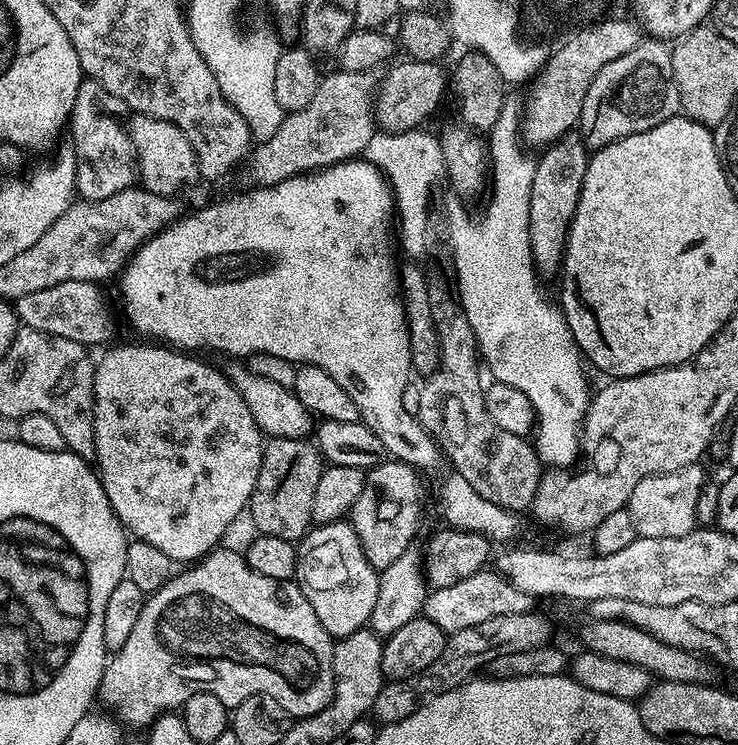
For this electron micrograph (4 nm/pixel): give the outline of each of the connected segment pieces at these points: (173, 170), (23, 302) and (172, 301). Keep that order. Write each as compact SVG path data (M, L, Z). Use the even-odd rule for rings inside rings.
M139 114L131 117L126 127L128 137L136 151L136 170L139 183L148 192L159 196L177 195L183 184L192 184L200 176L200 166L196 162L196 155L190 146L188 136L178 126L166 122L162 118L153 116L141 116Z
M73 278L62 281L58 286L50 286L50 290L34 290L34 294L26 294L14 301L16 319L25 328L70 338L85 346L107 345L112 336L112 316L104 305L100 287L99 283L85 278Z
M353 158L353 159L350 159L350 160L344 160L344 161L343 161L343 162L342 162L342 163L340 163L340 164L331 164L331 165L330 165L330 166L329 166L329 167L328 167L328 168L321 168L321 169L319 169L319 170L317 170L317 171L315 171L315 172L305 172L305 173L304 173L304 175L302 175L302 176L291 176L291 177L290 177L290 178L286 178L286 179L285 179L285 180L283 180L283 181L282 181L282 182L278 182L278 183L277 183L277 184L275 184L275 185L274 185L274 186L270 186L270 187L269 187L269 188L265 188L265 187L263 187L263 186L256 186L256 187L253 187L253 188L252 188L252 189L251 189L251 190L252 190L252 191L253 191L253 192L244 192L244 193L242 193L242 194L241 194L241 196L232 196L232 197L230 197L230 198L229 198L229 200L220 200L220 201L218 201L218 202L217 202L217 204L208 204L208 205L206 205L206 206L205 206L205 208L200 208L200 209L198 209L198 210L197 210L197 212L192 212L192 213L190 213L190 214L189 214L189 216L188 216L188 213L187 213L187 214L184 214L184 215L181 215L181 217L180 217L180 219L178 219L178 220L175 220L175 221L174 221L174 223L173 223L173 224L170 224L170 225L168 225L168 227L166 227L166 228L164 228L164 229L162 229L162 231L161 231L161 232L159 232L159 234L157 234L157 235L156 235L156 236L152 236L152 237L150 237L150 238L149 238L149 239L148 239L148 240L147 240L147 241L146 241L146 242L145 242L145 243L144 243L144 245L142 245L142 246L141 246L141 247L140 247L140 248L139 248L139 249L138 249L138 251L136 251L136 253L134 253L134 254L133 254L133 255L132 255L132 258L131 258L131 260L129 260L129 261L128 261L128 263L127 263L127 264L125 264L125 266L124 266L124 271L123 271L123 272L121 272L121 273L120 273L120 275L119 275L119 277L118 277L118 283L120 283L120 296L121 296L121 298L122 298L122 299L124 299L124 312L125 312L125 314L126 314L126 315L128 315L128 320L129 320L129 322L130 322L130 323L132 323L132 324L133 324L133 326L134 326L134 327L136 327L136 328L137 328L137 330L138 330L138 331L140 331L140 332L141 332L141 334L142 334L142 335L144 335L144 336L148 336L148 335L152 335L152 336L153 336L153 338L154 338L154 339L156 339L156 340L153 340L153 341L156 341L156 342L163 342L163 343L164 343L164 344L165 344L165 345L168 345L168 346L171 346L171 347L172 347L172 348L173 348L173 349L176 349L176 350L196 350L196 349L192 349L192 348L209 348L209 350L210 350L210 351L212 351L212 352L225 352L225 354L226 354L226 355L228 355L228 356L232 356L232 357L228 357L228 358L249 358L249 357L252 357L252 356L256 356L256 355L268 355L268 356L273 356L273 357L274 357L274 358L280 358L280 359L286 359L286 360L288 360L288 361L290 361L290 363L292 363L292 364L294 364L294 365L297 365L297 366L299 366L299 365L302 365L302 364L313 364L313 365L314 365L314 366L318 366L318 367L319 367L319 368L321 368L321 369L322 369L322 370L326 370L326 374L330 374L330 378L334 378L334 382L338 382L338 386L342 386L342 390L346 390L346 394L350 394L350 398L354 398L354 406L358 406L358 410L359 410L359 411L360 411L360 420L361 420L361 421L362 421L362 423L363 423L363 424L365 424L365 425L366 425L366 426L367 426L367 428L369 428L369 429L370 429L370 430L374 430L374 434L378 434L378 442L382 442L382 446L383 446L383 447L384 447L384 451L385 451L385 453L387 453L387 455L388 455L388 456L389 456L389 457L391 457L391 459L394 459L394 460L401 460L401 462L402 462L402 463L403 463L403 464L409 464L409 465L410 465L410 467L411 467L411 468L414 468L414 469L417 469L417 470L421 470L421 471L423 471L423 469L424 469L424 470L426 470L426 471L428 471L428 472L432 472L432 471L434 471L434 470L435 470L435 468L436 468L436 467L438 467L438 466L439 466L439 464L440 464L440 460L441 460L441 464L442 464L442 458L441 458L441 455L440 455L440 451L439 451L439 445L438 445L438 444L437 444L437 443L436 443L436 441L435 441L435 440L433 440L433 439L432 439L432 435L431 435L431 434L430 434L430 433L428 433L428 431L427 431L427 430L426 430L426 429L425 429L425 428L423 428L423 427L422 427L422 425L421 425L421 424L420 424L420 422L419 422L419 419L417 419L417 417L415 417L415 416L411 416L411 414L409 414L409 413L408 413L408 412L407 412L407 410L406 410L406 406L402 406L402 394L403 394L403 393L404 393L404 391L405 391L405 390L406 390L406 386L407 386L407 385L408 385L408 383L410 383L410 377L411 377L411 376L408 376L408 375L410 375L410 374L411 374L411 375L413 375L413 372L414 372L414 369L413 369L413 366L412 366L412 359L411 359L411 358L410 358L410 338L409 338L409 337L408 337L408 320L407 320L407 319L406 319L406 317L404 317L404 302L403 302L403 299L402 299L402 280L401 280L401 277L400 277L400 276L399 276L399 275L398 275L398 268L397 268L397 272L396 272L396 264L395 264L395 262L394 262L394 261L392 261L392 244L393 244L393 248L394 248L394 201L393 201L393 198L392 198L392 190L391 190L391 188L389 188L389 187L388 187L388 181L387 181L387 180L385 180L385 178L384 178L384 176L383 176L383 174L381 174L381 173L380 173L380 171L379 171L379 170L378 170L378 169L376 169L376 168L375 168L375 166L373 166L373 164L370 164L370 163L368 163L368 161L367 161L367 160L365 160L365 159L363 159L363 158Z

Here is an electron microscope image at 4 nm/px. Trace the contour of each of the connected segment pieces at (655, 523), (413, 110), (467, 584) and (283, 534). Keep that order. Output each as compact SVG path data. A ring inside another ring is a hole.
M695 463L682 470L674 470L661 476L642 478L642 482L634 486L634 494L630 494L626 507L630 514L630 522L634 522L637 536L682 538L697 527L698 494L704 489L706 483L706 477L700 467L699 463Z
M407 58L401 61L401 64L393 63L387 69L389 72L379 77L374 97L376 123L386 132L409 132L412 128L420 128L423 120L435 114L436 107L444 100L444 92L446 96L446 72L440 69L439 63Z
M485 570L470 574L470 578L462 578L462 582L454 582L454 586L432 588L424 599L422 615L434 622L434 626L441 628L444 633L451 634L458 630L467 630L470 626L478 626L478 622L487 622L489 618L532 612L532 604L533 596L518 590L499 572Z
M272 438L264 444L262 466L258 470L258 482L252 491L250 513L255 531L261 536L286 538L299 542L313 527L312 511L314 494L318 490L318 478L322 471L320 449L311 439Z

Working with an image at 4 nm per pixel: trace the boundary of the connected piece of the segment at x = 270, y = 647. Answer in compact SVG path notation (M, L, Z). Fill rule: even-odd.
M225 546L217 547L208 553L199 562L193 563L185 572L177 571L171 580L166 582L156 592L151 593L145 599L142 606L142 614L138 614L138 623L134 625L134 631L130 634L126 646L118 650L105 663L104 676L100 679L99 699L105 700L112 708L120 711L120 716L132 728L147 729L159 716L171 713L179 709L193 694L202 694L209 692L216 695L225 706L231 710L237 708L246 698L251 696L269 696L286 710L289 717L303 718L313 716L324 709L332 701L332 696L336 692L336 683L334 682L334 662L332 661L332 649L334 647L334 638L322 630L322 622L318 622L318 614L314 614L314 606L306 602L302 590L292 580L275 580L266 578L266 574L258 574L258 570L250 570L250 566L244 561L243 555L239 551L231 552Z

